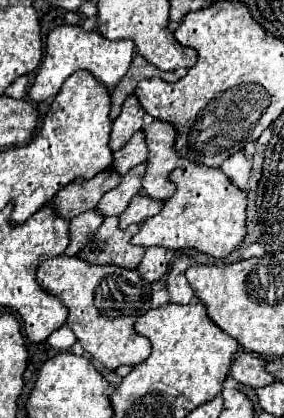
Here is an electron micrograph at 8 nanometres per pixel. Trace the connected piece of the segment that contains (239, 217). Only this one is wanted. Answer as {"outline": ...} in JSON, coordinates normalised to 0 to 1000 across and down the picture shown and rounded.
{"outline":[[[644,390],[602,419],[623,443],[623,462],[581,481],[567,510],[525,519],[461,581],[532,591],[560,586],[581,596],[701,596],[750,615],[799,615],[849,591],[870,562],[870,462],[835,452],[813,428],[764,400]]]}

